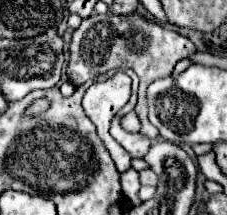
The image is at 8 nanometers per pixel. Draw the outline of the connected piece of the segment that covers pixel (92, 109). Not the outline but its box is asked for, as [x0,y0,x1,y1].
[83,72,131,172]

